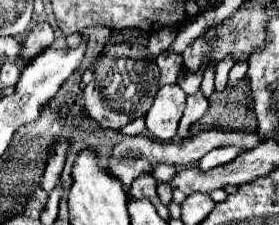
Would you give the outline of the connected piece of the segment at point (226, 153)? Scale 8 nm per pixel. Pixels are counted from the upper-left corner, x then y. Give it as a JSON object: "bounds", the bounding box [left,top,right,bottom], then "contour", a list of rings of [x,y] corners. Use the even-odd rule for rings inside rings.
{"bounds":[199,145,247,171],"contour":[[[223,145],[223,147],[211,149],[205,157],[201,157],[199,169],[207,171],[207,169],[213,169],[213,167],[219,167],[219,165],[227,165],[229,161],[243,155],[245,151],[247,151],[247,147],[239,147],[239,145]]]}

